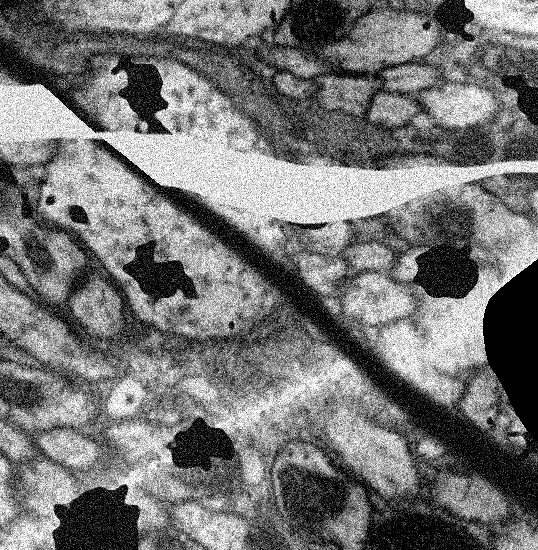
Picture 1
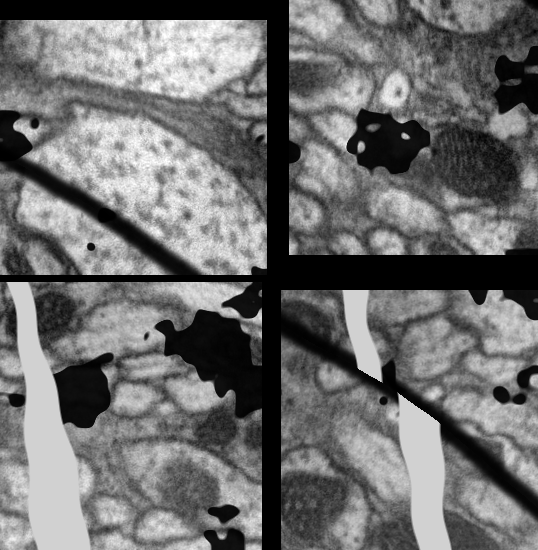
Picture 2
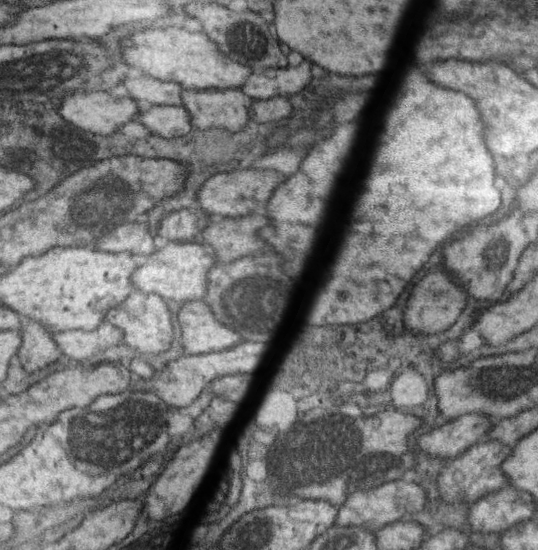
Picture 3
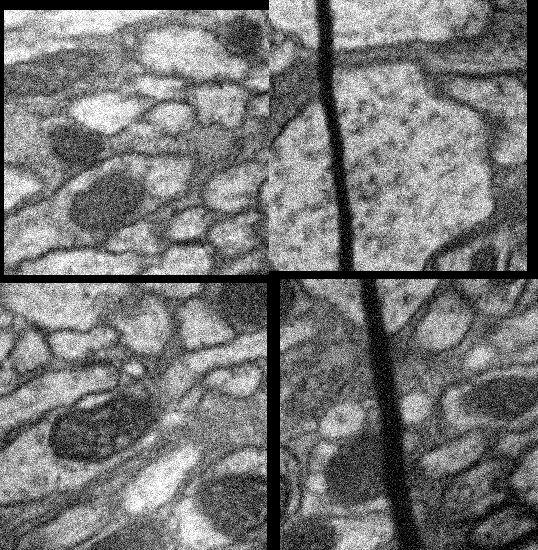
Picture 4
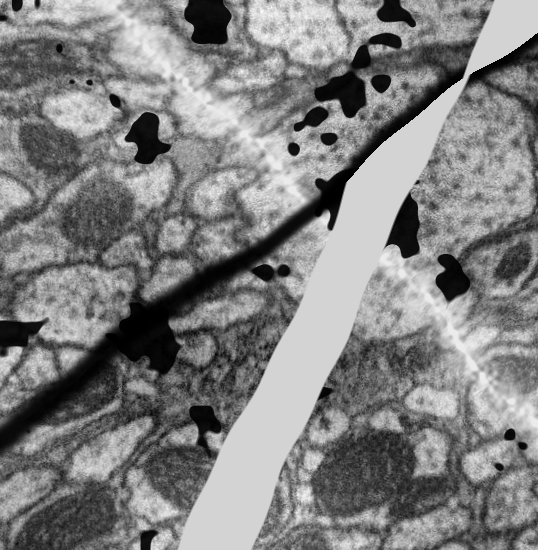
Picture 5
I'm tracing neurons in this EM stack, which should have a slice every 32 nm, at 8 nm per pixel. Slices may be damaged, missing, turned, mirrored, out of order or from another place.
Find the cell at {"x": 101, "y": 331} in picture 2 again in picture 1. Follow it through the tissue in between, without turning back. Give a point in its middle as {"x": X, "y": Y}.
{"x": 385, "y": 37}

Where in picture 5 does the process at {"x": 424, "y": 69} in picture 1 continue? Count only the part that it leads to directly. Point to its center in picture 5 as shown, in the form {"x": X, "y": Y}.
{"x": 135, "y": 93}

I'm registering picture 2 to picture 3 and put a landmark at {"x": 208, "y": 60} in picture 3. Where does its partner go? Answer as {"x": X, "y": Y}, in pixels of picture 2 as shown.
{"x": 89, "y": 332}

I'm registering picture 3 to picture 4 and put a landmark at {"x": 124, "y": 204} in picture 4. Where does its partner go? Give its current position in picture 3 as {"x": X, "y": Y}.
{"x": 122, "y": 204}

